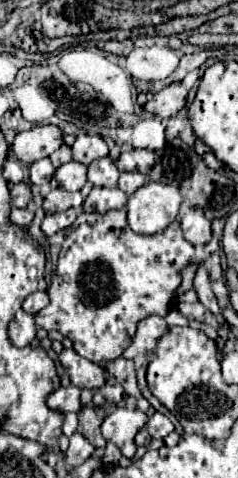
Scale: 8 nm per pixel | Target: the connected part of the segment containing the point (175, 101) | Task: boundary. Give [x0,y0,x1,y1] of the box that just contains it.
[145,83,187,117]

